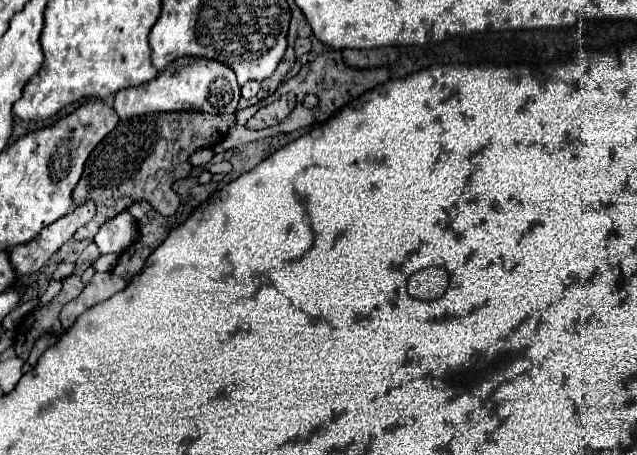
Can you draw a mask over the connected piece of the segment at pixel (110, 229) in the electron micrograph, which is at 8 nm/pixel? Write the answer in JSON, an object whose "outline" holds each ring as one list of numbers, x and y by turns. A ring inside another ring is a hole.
{"outline":[[121,212,99,228,99,232,95,236,95,244,101,254,109,254,109,252,119,254,127,246,131,246,131,242,135,238,137,238,137,224,135,224,133,216,127,212]]}

